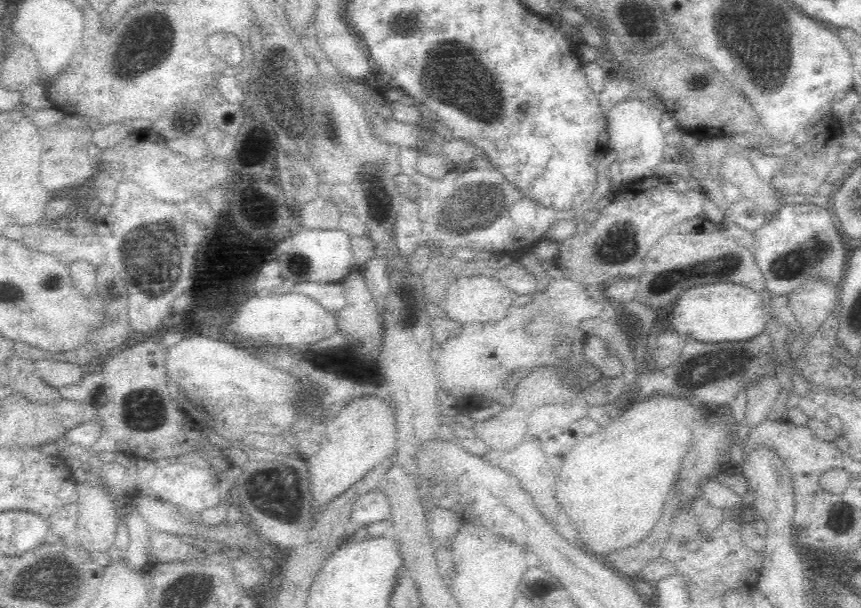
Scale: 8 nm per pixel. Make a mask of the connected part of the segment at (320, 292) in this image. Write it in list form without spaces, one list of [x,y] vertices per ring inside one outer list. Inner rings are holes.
[[[314,282],[295,283],[292,292],[314,298],[328,312],[342,312],[346,306],[345,284],[314,284]]]

